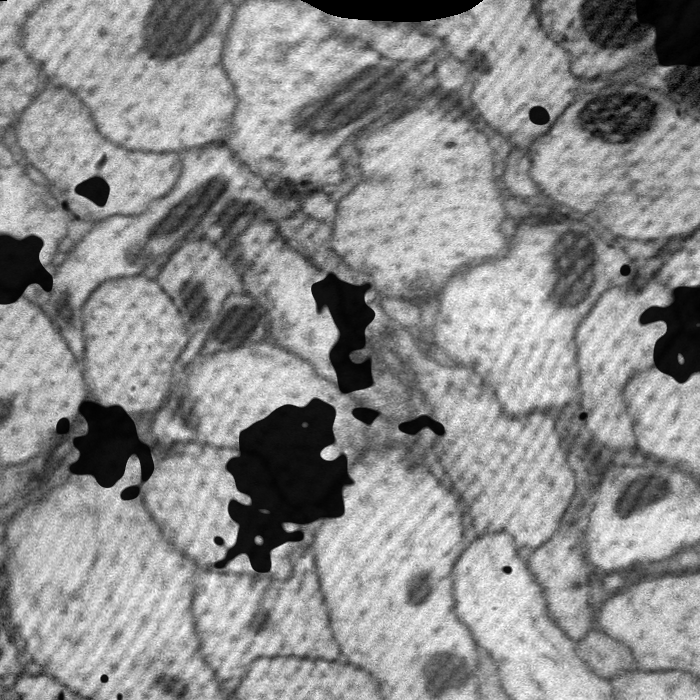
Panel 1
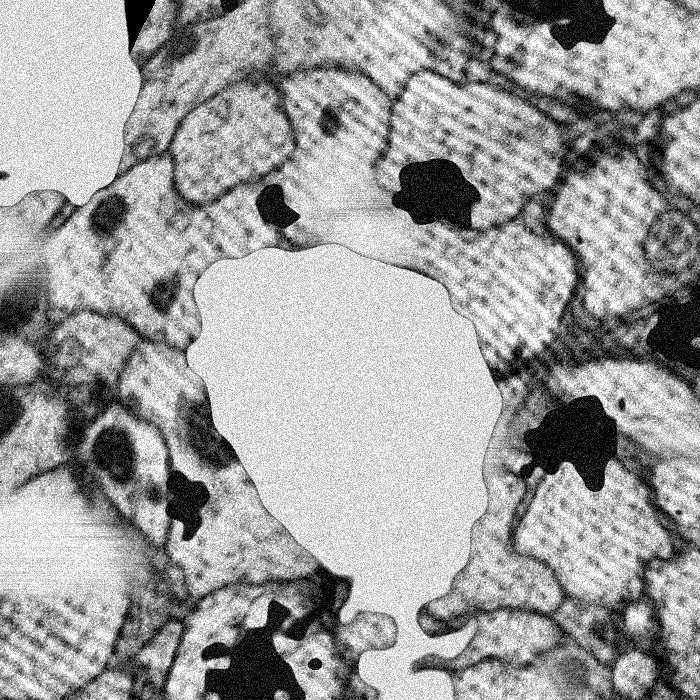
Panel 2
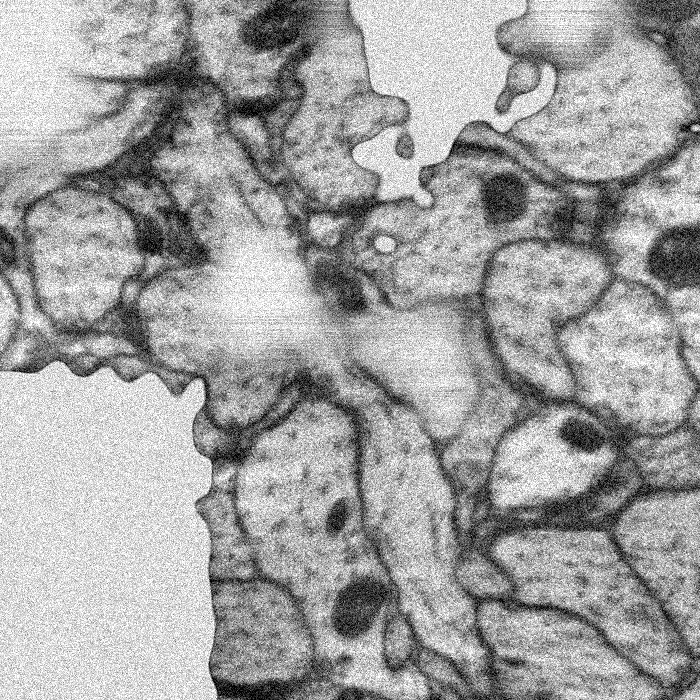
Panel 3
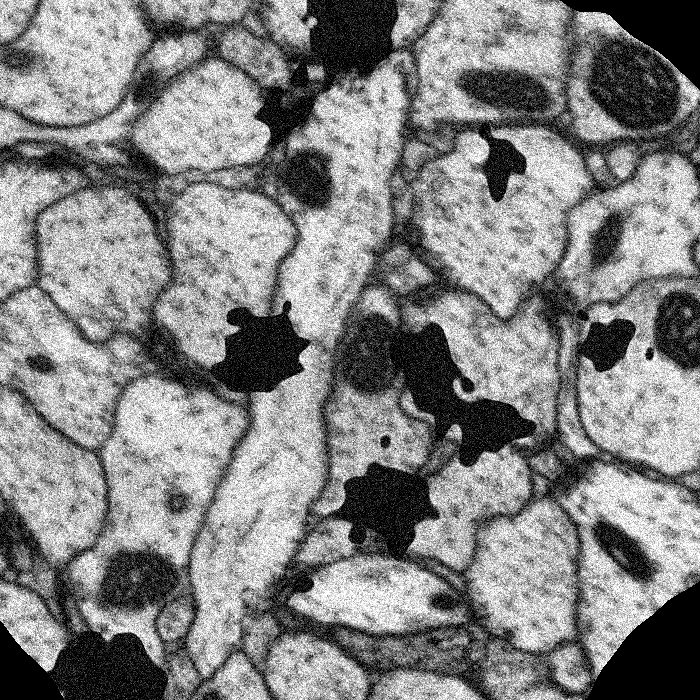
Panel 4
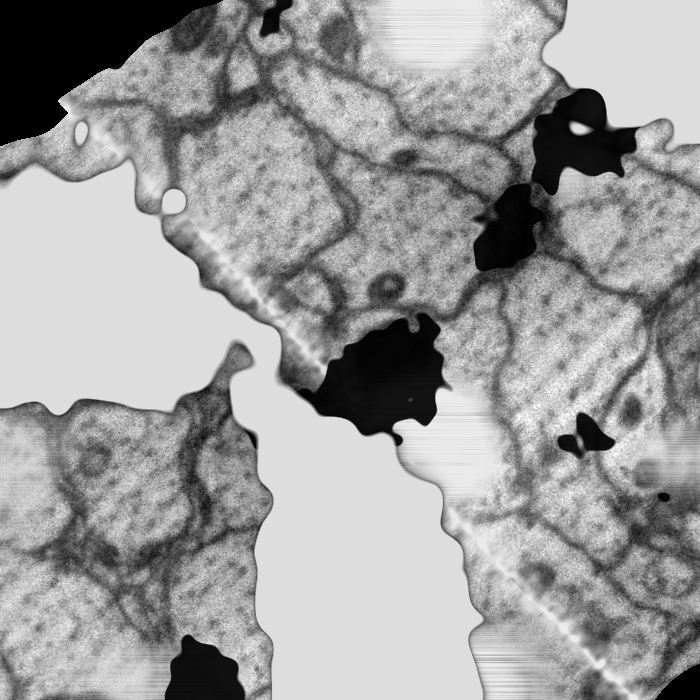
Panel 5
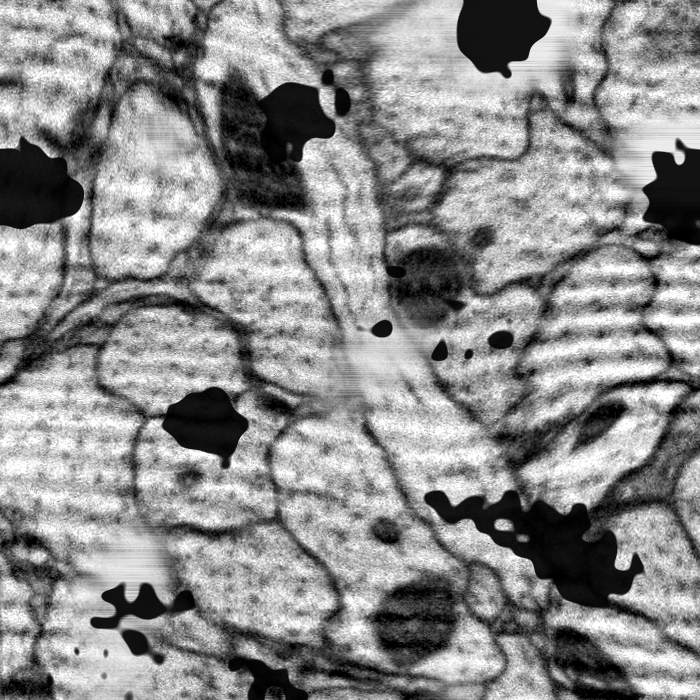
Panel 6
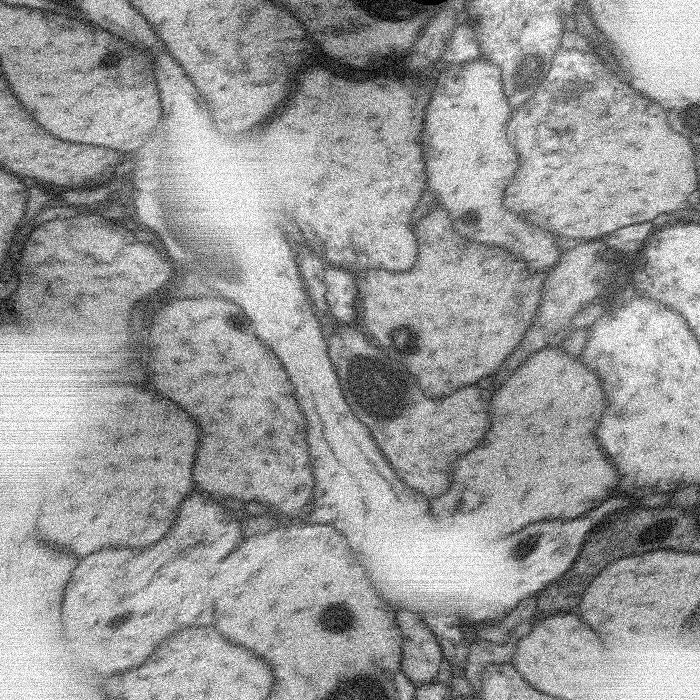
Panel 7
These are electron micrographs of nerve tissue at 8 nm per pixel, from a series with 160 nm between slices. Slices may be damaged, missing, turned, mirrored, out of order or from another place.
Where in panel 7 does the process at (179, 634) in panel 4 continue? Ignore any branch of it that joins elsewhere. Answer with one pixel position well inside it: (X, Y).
(423, 655)

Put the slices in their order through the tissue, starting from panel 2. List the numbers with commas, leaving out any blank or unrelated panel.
2, 5, 7, 6, 4, 3, 1

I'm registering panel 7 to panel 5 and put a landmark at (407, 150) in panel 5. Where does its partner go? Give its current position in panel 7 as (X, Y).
(490, 225)

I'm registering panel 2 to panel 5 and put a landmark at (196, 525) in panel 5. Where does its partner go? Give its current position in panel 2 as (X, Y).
(546, 212)

